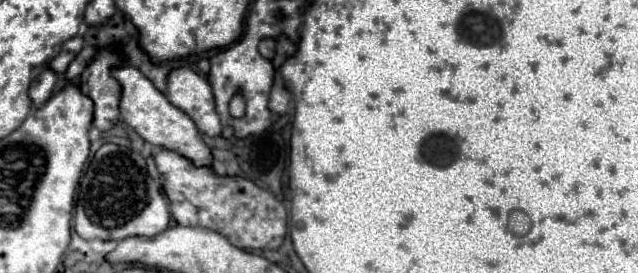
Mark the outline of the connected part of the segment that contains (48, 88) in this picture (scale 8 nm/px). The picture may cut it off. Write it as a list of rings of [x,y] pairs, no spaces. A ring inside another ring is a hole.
[[[43,70],[39,76],[37,76],[37,80],[31,84],[31,88],[29,88],[29,98],[31,98],[31,102],[33,102],[33,106],[43,106],[45,102],[47,102],[47,98],[51,96],[51,92],[53,92],[53,86],[55,86],[55,82],[57,82],[57,74],[53,72],[53,70]]]

